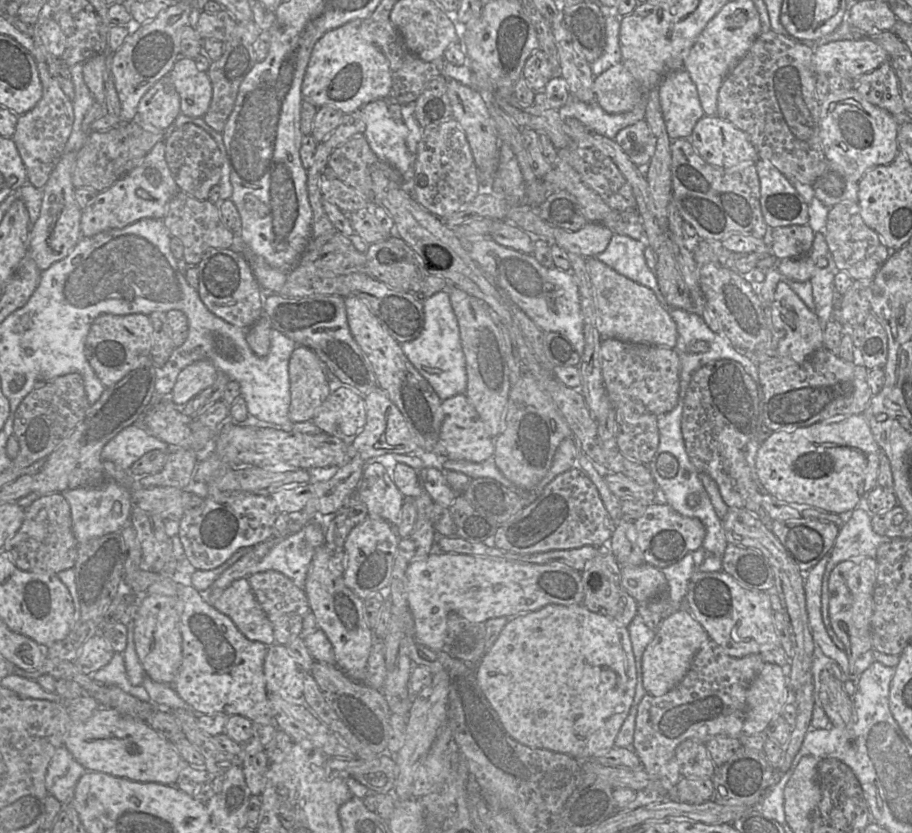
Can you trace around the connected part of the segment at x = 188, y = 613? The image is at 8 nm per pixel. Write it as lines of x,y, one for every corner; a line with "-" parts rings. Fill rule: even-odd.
176,582
176,597
182,602
180,631
182,635
182,663
172,684
178,695
195,712
206,715
223,713
227,717
242,715
252,722
274,724
274,717
266,689
264,662
268,646
246,638
227,615
219,612
192,586

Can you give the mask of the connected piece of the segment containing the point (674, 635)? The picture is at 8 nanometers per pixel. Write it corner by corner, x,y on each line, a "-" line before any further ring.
679,609
665,617
642,656
642,682
647,694
662,696
676,687
688,672
695,654
709,639
688,609

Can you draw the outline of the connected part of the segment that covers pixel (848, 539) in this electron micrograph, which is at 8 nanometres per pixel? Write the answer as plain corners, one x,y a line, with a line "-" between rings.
862,498
854,510
851,511
846,522
840,526
839,534
834,542
834,545
831,549
830,560
827,563
823,580
822,580
822,594
821,594
821,611
822,619
828,635
834,642
834,644
841,650
845,650
844,644
837,637
829,616
829,578
834,567
845,560
849,559
858,559
862,557
876,557
877,550
881,544
892,541
891,538
877,534
871,525
871,516
872,514
868,510
868,502
866,498

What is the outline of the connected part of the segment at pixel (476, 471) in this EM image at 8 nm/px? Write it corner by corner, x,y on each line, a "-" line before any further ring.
493,457
480,463
444,459
443,471
461,472
467,475
470,479
492,478
519,495
520,489
499,471

